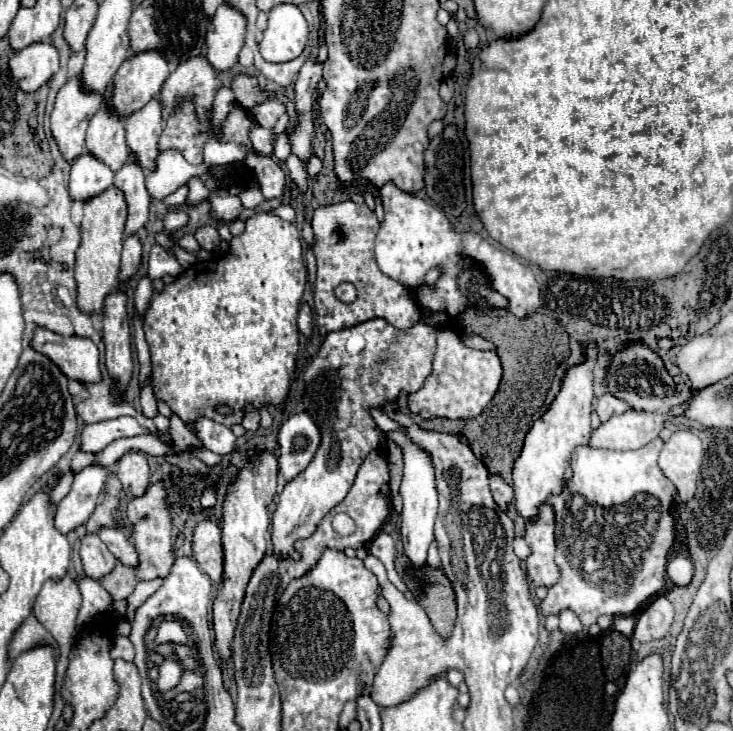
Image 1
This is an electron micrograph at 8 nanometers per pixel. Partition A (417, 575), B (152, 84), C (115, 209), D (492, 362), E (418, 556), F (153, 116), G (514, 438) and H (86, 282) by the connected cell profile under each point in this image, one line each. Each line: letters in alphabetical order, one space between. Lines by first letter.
A
B
C H
D
E
F
G

